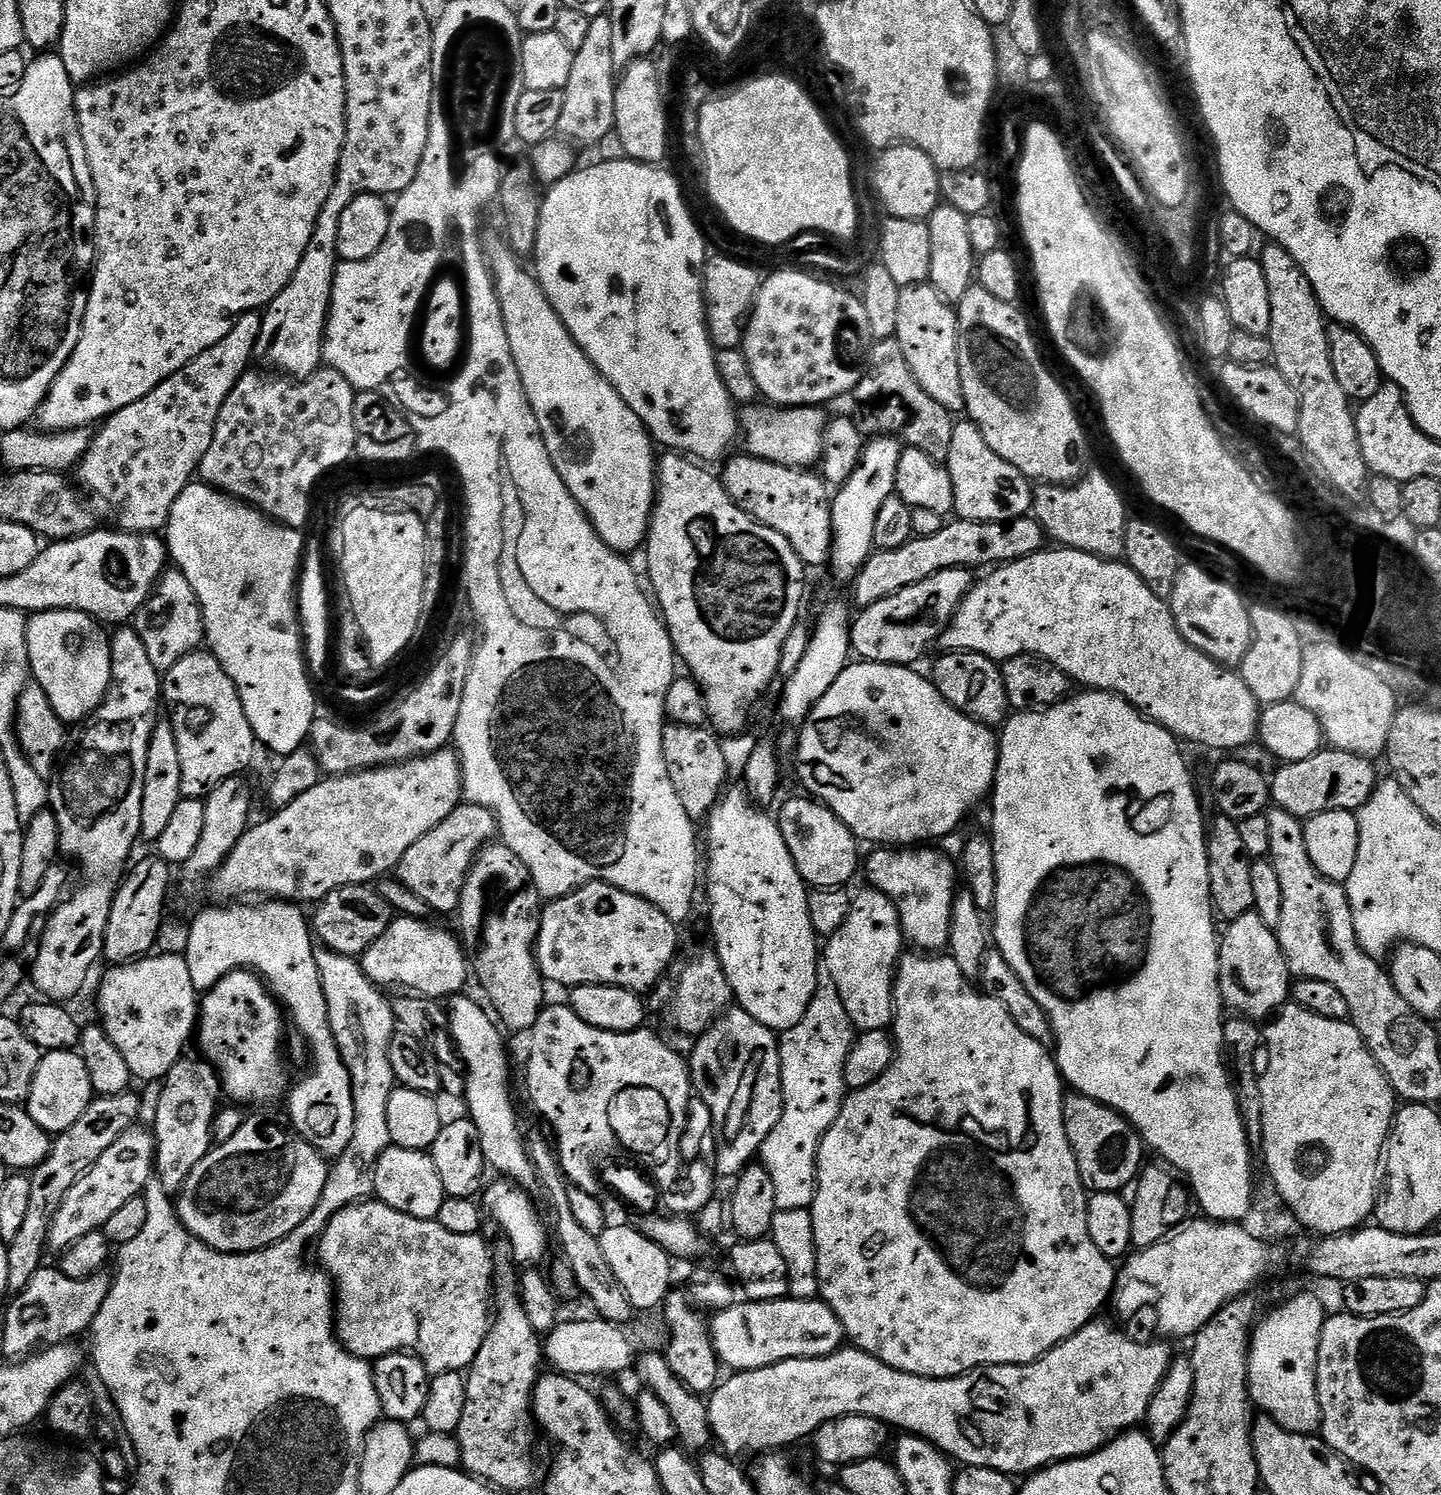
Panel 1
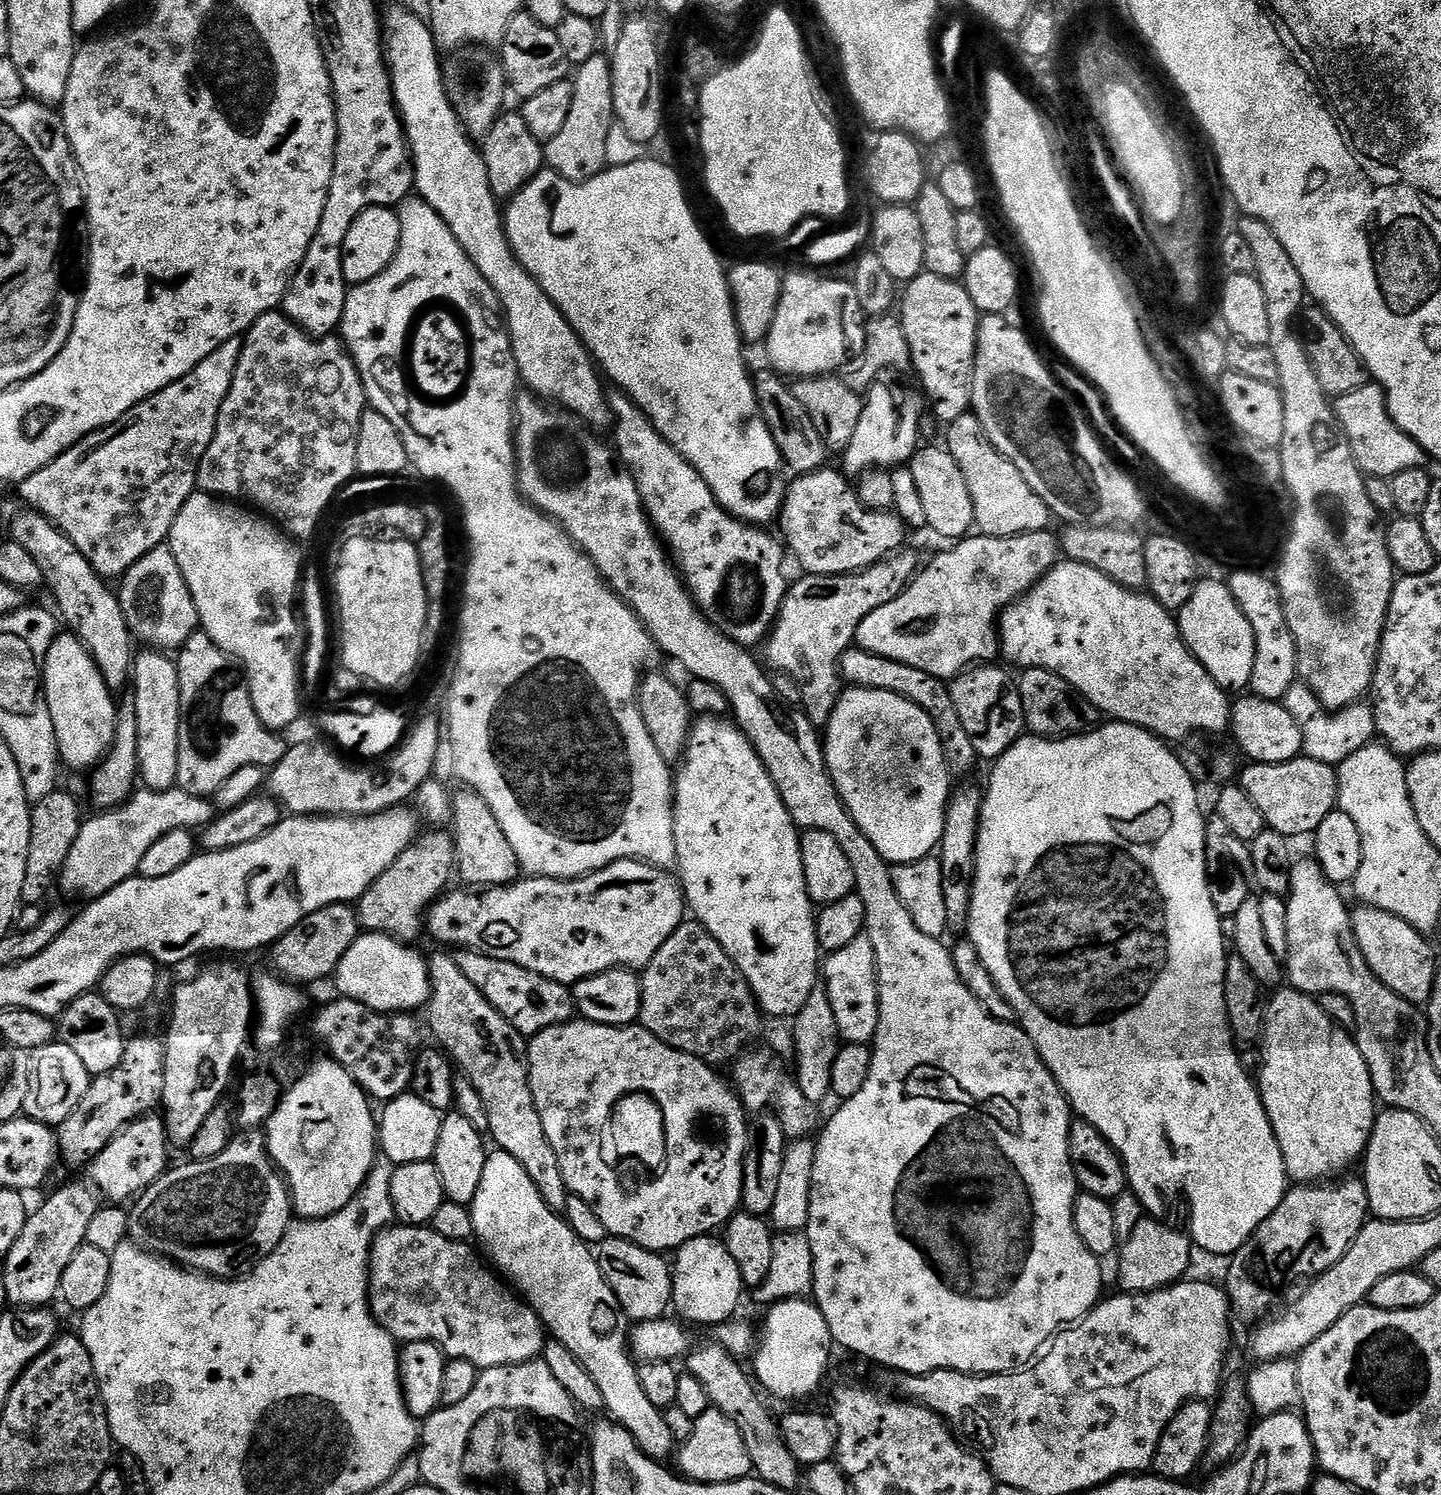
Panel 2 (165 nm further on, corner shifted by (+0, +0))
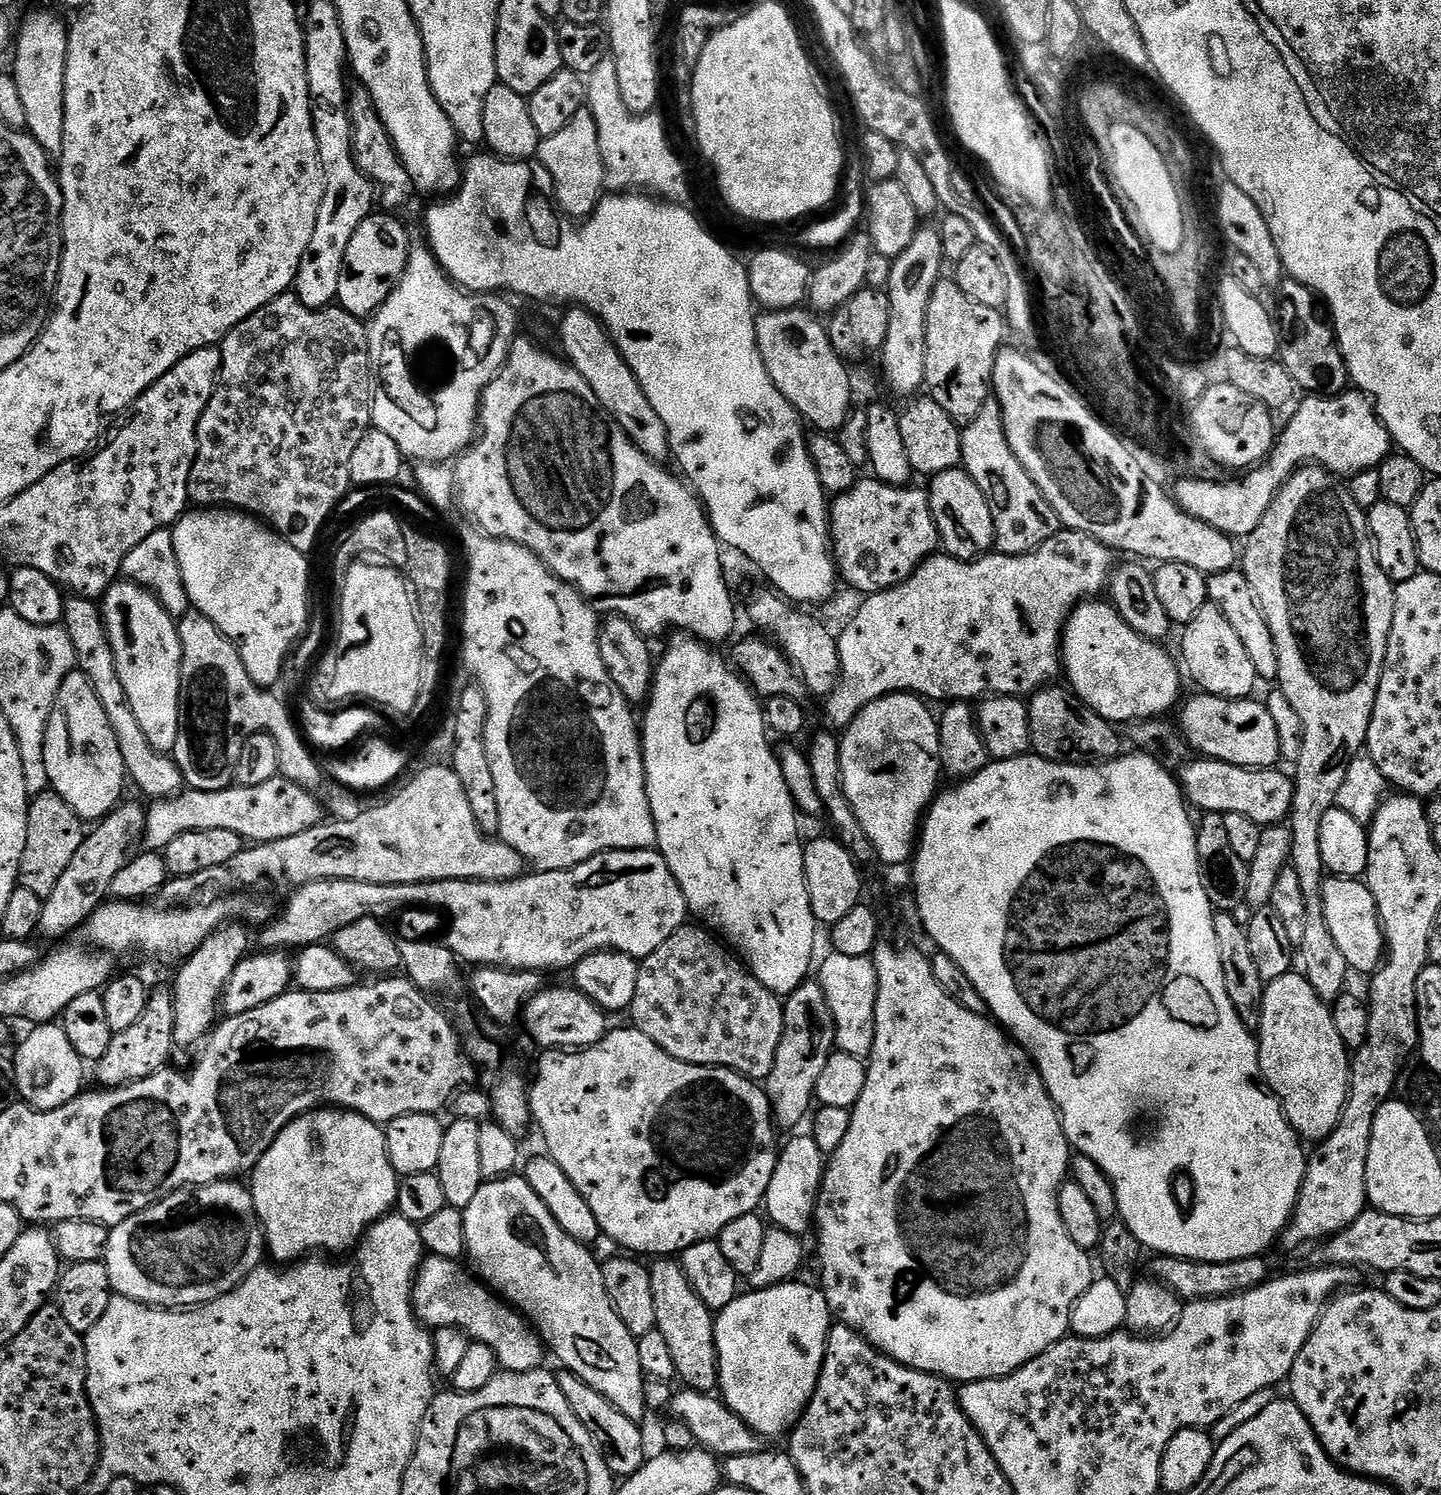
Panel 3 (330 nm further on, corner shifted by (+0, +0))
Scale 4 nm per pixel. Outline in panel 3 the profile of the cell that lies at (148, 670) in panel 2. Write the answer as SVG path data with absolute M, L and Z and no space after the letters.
M131 582L111 584L102 597L100 613L104 615L106 634L114 650L118 678L122 678L130 710L134 710L146 742L154 750L171 754L178 742L180 663L184 653L177 621L154 594Z

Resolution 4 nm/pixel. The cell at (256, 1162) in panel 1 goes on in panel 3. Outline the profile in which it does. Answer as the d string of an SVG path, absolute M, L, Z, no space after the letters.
M219 1180L207 1186L191 1189L190 1194L173 1194L162 1198L158 1204L150 1206L144 1212L137 1212L133 1219L122 1222L119 1226L111 1229L110 1243L104 1251L104 1265L110 1274L110 1286L113 1293L125 1296L134 1302L142 1302L150 1308L175 1308L183 1310L186 1308L199 1308L201 1304L209 1304L218 1298L222 1298L230 1290L234 1290L243 1282L255 1268L261 1267L266 1256L266 1245L264 1243L264 1227L260 1224L258 1214L254 1210L254 1198L247 1187L239 1188L236 1180Z

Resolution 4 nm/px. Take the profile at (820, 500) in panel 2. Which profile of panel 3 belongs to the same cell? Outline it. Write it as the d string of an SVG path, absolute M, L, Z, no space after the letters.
M875 478L857 479L850 490L839 493L831 501L828 510L828 526L832 541L832 554L836 562L839 579L844 580L860 594L884 592L895 584L903 584L914 574L914 570L923 564L929 556L941 547L940 535L930 510L928 493L923 487L905 486L895 488Z

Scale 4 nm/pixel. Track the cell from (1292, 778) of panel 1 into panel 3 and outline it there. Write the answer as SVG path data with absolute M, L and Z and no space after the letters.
M1196 758L1193 764L1186 765L1181 772L1178 772L1178 779L1184 799L1193 809L1200 808L1201 813L1219 812L1223 814L1229 812L1230 814L1243 814L1246 818L1250 818L1250 822L1267 826L1283 823L1291 813L1295 783L1289 775L1287 777L1280 771L1281 769L1278 768L1243 768L1221 760Z

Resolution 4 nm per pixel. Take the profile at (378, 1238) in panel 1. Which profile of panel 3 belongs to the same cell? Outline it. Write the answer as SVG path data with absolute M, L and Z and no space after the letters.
M425 1255L412 1284L412 1309L416 1311L417 1320L432 1330L457 1328L468 1335L469 1341L490 1346L503 1371L529 1372L541 1367L545 1363L546 1345L539 1332L462 1265L460 1260Z

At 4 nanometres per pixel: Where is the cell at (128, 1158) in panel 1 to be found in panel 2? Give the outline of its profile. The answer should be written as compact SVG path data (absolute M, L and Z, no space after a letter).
M85 1184L62 1185L37 1212L35 1209L29 1215L18 1243L2 1260L9 1305L17 1309L43 1308L51 1305L52 1299L57 1299L62 1273L70 1263L70 1258L74 1258L74 1250L85 1244L86 1229L90 1227L98 1207L97 1193Z

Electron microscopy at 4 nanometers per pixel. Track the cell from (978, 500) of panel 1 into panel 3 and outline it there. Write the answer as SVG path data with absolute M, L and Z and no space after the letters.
M989 398L982 406L982 410L978 410L978 414L974 414L974 418L963 425L960 442L962 444L960 463L964 471L970 474L970 478L974 478L974 482L978 482L978 490L982 490L982 494L986 498L986 506L990 506L996 535L994 548L999 555L1021 556L1032 552L1038 546L1042 546L1042 542L1054 538L1054 534L1061 531L1062 525L1058 514L1052 509L1050 502L1046 502L1042 490L1038 490L1038 486L1034 486L1034 478L1030 478L1030 474L1026 474L1022 462L1018 462L1018 458L1014 458L1014 450L1010 450L1010 444L1004 433L1004 419L1000 413L1000 404L996 399Z

